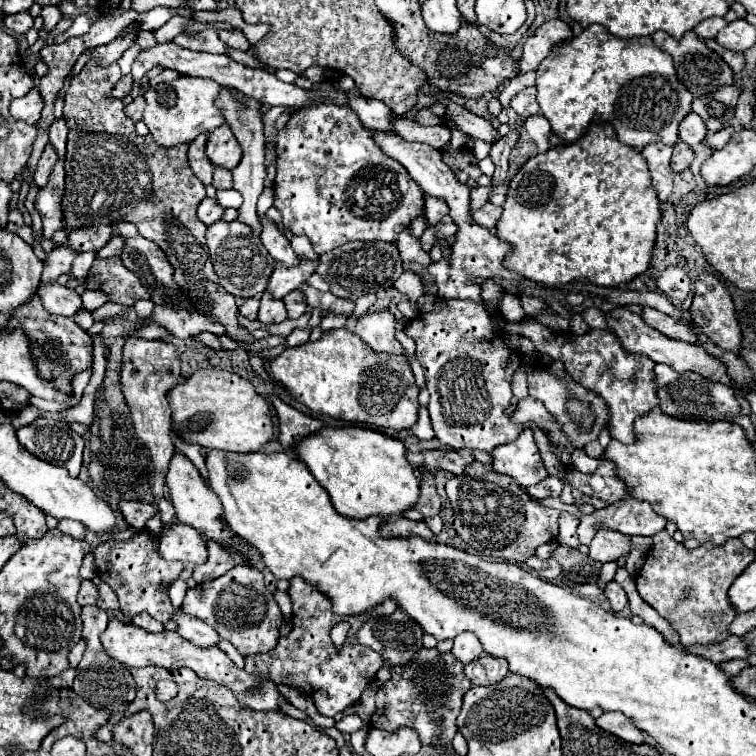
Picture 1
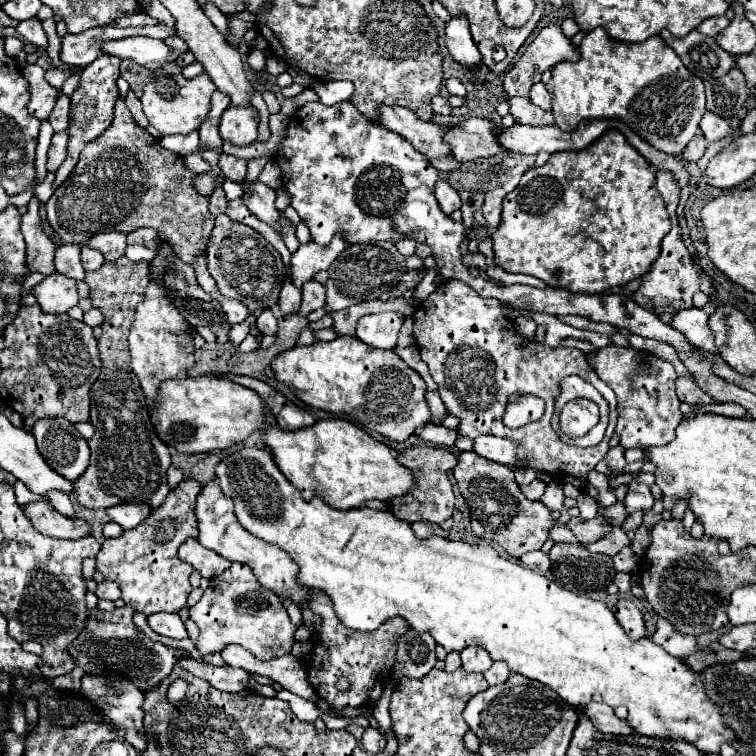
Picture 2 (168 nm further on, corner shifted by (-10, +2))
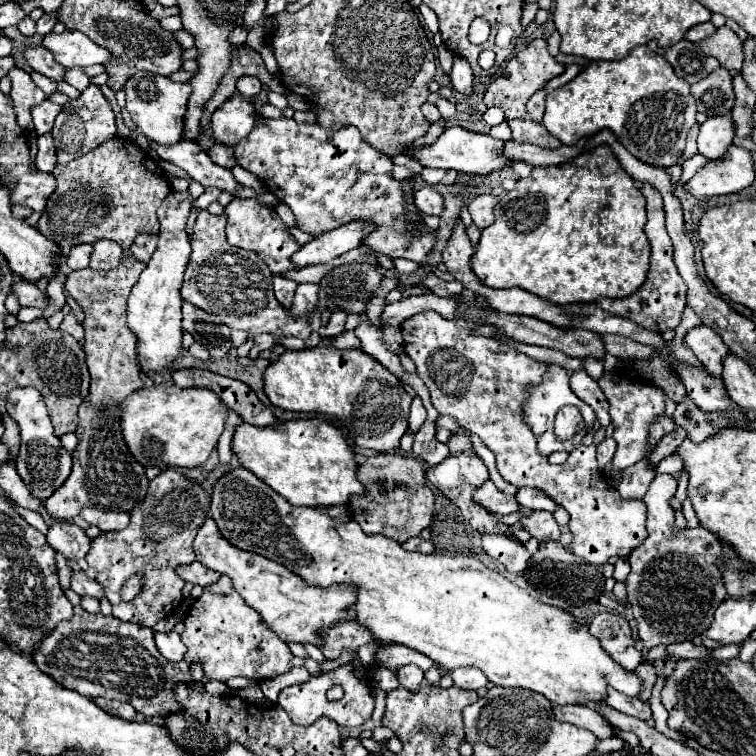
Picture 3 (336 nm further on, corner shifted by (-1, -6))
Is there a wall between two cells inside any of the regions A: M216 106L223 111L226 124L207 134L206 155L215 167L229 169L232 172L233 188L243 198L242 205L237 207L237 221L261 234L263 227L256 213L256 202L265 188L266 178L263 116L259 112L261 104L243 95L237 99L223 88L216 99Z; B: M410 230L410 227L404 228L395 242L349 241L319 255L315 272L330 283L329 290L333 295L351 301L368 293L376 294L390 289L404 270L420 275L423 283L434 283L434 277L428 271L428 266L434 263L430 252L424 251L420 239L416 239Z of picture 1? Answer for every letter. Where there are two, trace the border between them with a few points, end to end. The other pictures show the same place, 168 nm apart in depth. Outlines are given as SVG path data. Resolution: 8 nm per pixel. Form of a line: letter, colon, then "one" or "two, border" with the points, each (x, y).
A: two, border (226, 124), (241, 148), (240, 160), (231, 170)
B: two, border (395, 242), (394, 244), (402, 266), (405, 269)

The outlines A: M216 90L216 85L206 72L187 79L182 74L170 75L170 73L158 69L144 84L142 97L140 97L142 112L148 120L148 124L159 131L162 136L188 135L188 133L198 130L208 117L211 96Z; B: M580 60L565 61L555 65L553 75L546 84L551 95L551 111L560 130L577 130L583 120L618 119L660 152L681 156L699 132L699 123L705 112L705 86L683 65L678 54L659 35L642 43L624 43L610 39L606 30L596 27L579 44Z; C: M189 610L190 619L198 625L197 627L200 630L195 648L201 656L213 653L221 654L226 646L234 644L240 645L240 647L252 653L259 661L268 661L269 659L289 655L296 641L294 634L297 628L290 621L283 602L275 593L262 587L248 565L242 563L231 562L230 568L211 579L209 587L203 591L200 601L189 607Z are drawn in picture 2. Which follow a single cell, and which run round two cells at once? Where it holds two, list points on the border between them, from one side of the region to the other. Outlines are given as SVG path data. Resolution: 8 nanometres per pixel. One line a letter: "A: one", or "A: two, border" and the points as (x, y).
A: one
B: one
C: one

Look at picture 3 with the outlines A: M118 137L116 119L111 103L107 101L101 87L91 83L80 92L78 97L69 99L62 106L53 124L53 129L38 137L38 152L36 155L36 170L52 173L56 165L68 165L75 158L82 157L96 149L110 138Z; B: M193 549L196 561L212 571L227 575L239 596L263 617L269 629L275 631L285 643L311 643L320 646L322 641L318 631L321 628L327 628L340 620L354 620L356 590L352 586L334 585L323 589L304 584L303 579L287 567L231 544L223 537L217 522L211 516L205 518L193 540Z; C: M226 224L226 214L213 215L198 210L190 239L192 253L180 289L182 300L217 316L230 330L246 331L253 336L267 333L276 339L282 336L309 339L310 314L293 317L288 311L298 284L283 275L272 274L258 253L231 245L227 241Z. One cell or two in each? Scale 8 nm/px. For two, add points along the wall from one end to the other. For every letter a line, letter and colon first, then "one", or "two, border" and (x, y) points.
A: two, border (50, 132), (54, 148), (58, 163)
B: one
C: two, border (272, 274), (271, 287), (273, 294), (278, 302), (287, 309)

